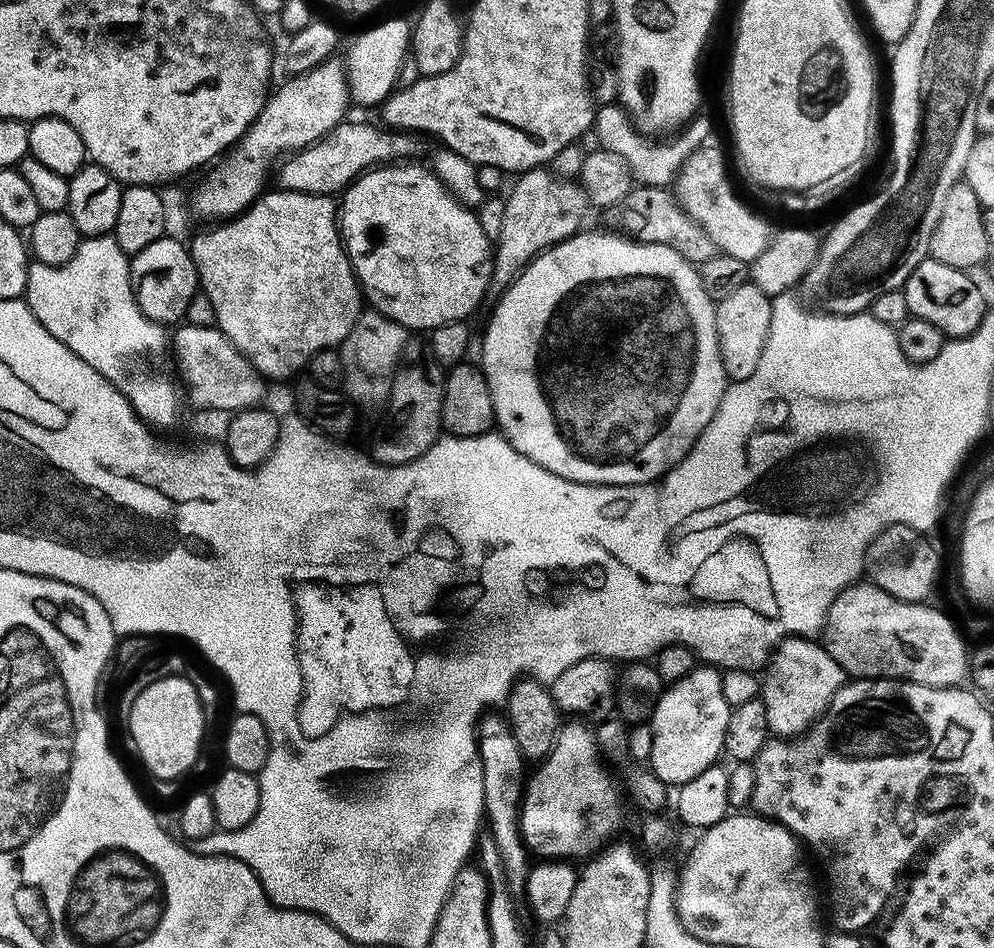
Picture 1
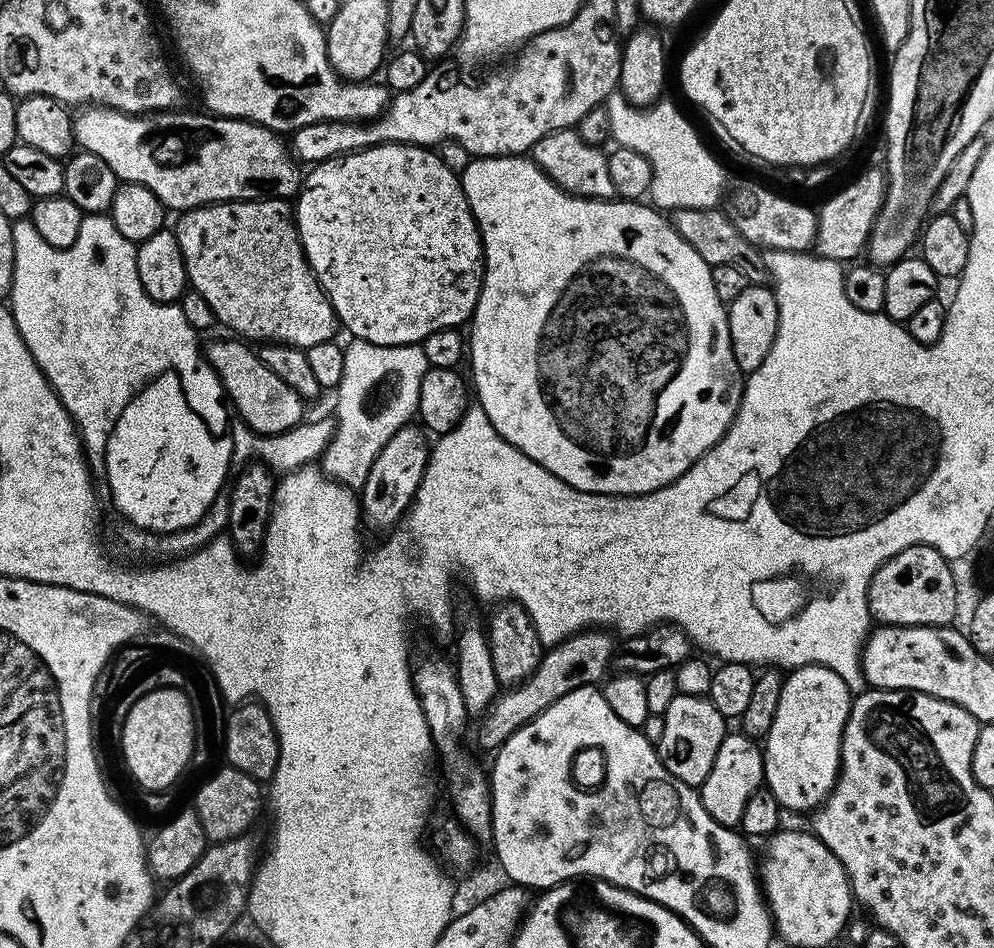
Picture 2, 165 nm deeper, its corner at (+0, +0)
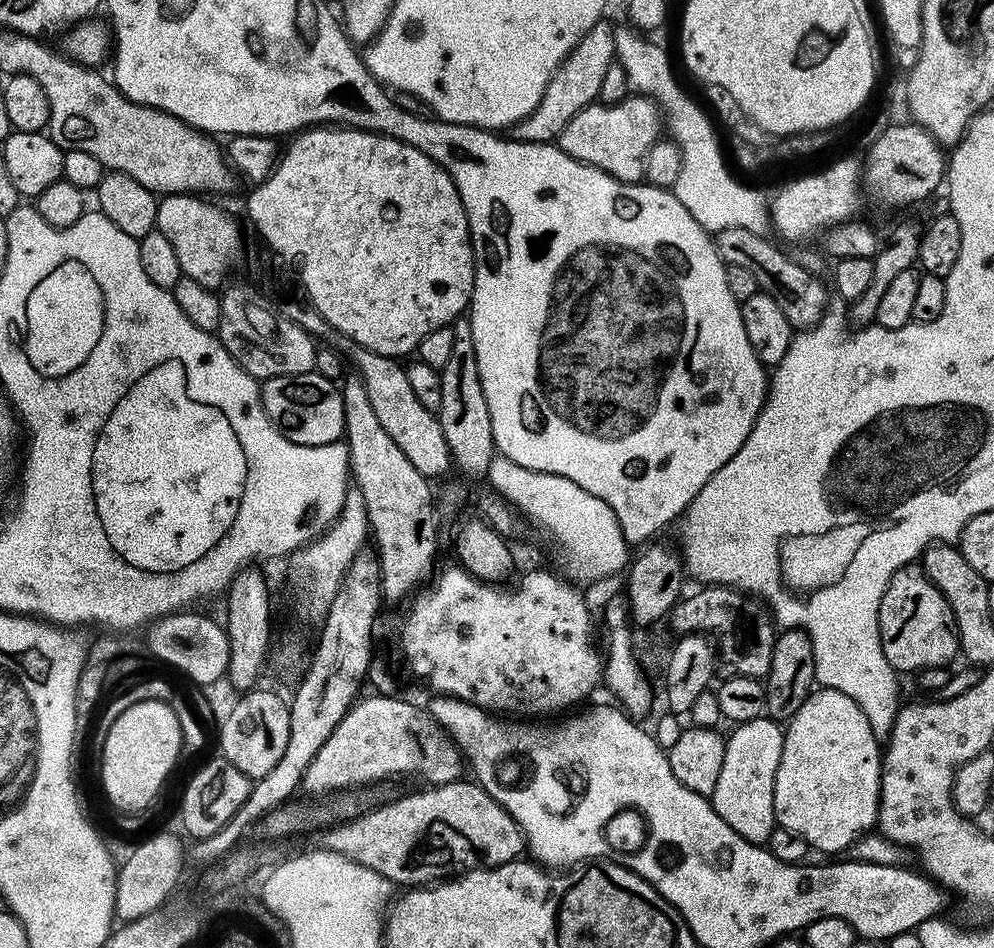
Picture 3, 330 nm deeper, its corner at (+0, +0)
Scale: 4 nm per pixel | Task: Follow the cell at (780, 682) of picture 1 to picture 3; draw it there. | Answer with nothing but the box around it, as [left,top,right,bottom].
[774,688,881,853]

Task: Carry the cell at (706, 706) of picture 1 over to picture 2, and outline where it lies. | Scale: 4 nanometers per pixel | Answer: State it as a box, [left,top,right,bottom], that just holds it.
[658,694,726,786]

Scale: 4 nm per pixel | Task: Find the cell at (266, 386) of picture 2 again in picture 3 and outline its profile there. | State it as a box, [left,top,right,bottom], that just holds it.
[261,370,345,445]

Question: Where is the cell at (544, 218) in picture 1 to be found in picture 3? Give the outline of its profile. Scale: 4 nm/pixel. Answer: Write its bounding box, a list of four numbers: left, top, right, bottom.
[556,94,662,184]

